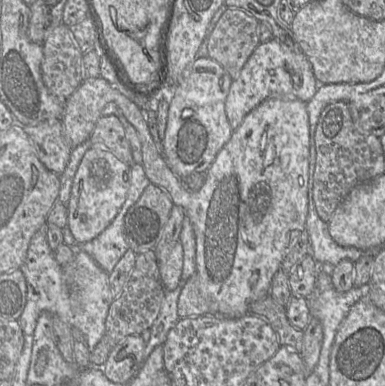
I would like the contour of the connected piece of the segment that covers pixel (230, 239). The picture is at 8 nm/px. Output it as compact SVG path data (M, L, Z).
M102 77L90 78L84 80L78 89L65 102L62 122L65 130L65 138L71 148L75 148L89 140L97 121L101 118L105 107L114 102L126 119L136 128L139 138L142 143L143 165L145 172L151 183L163 189L172 199L175 205L184 209L185 216L192 223L196 237L196 275L199 279L199 289L203 294L206 294L217 305L218 315L227 318L240 318L249 313L249 307L253 302L256 302L269 294L271 281L273 276L280 269L282 259L290 246L290 240L299 232L306 231L305 221L308 213L308 202L310 193L310 175L309 175L309 157L310 157L310 125L307 112L306 102L298 99L281 99L268 98L251 110L243 119L240 126L232 133L230 140L217 154L214 162L206 172L206 180L204 185L196 192L189 191L183 184L182 180L173 172L164 156L164 146L159 150L149 129L148 122L143 114L142 109L135 104L131 99L116 89L111 83Z

